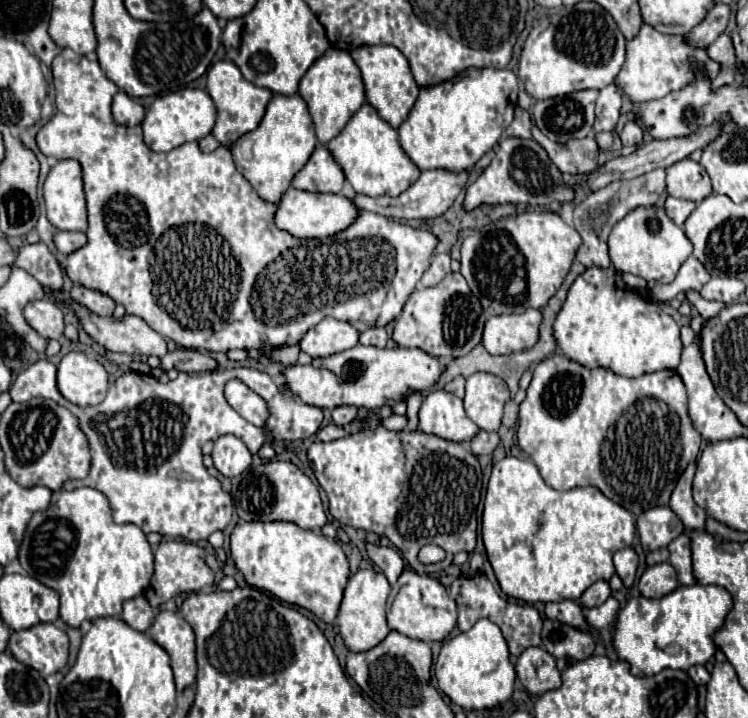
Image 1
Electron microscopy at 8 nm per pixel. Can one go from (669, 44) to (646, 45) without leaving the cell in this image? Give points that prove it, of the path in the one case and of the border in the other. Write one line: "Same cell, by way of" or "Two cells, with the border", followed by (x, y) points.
Same cell, by way of (658, 43)

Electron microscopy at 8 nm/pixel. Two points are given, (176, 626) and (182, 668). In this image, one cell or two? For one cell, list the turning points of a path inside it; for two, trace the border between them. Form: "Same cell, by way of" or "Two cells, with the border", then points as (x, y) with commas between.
Same cell, by way of (174, 643)

